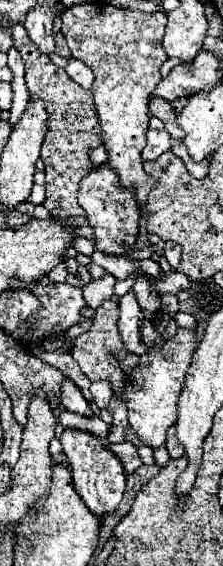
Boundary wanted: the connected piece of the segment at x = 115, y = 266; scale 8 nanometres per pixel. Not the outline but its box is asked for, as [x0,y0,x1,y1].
[91,252,161,280]

